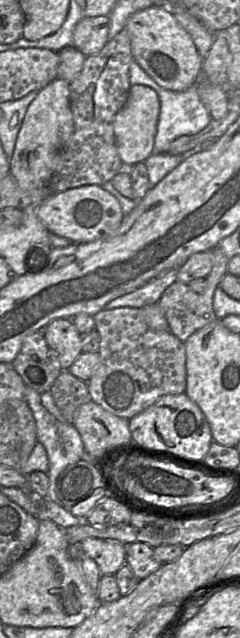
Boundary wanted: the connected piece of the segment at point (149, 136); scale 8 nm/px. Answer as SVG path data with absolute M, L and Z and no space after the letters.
M131 85L125 105L113 120L117 152L123 164L135 165L144 162L154 153L159 113L160 102L156 92L145 85Z

